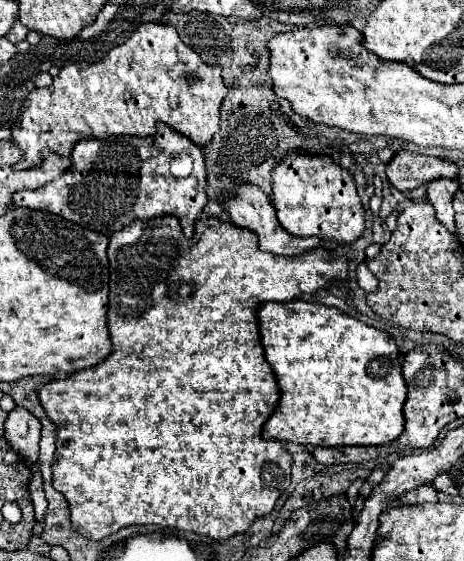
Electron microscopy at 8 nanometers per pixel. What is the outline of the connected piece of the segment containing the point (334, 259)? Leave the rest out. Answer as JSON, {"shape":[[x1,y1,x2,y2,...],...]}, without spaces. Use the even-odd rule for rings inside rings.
{"shape":[[205,214,205,220,201,218,197,220,197,226,191,238,181,236,179,218,173,218,173,216,169,216,169,222,163,222,163,218,149,220,149,222,135,220,123,230,111,234,109,248,107,248,107,256,111,264,111,282,109,282,111,292,109,292,107,322,109,322,109,332,113,342,113,354,97,366,91,366,67,376,67,380,53,380,39,388,41,406,45,408,47,416,57,424,53,488,63,492,63,496,69,502,73,530,85,534,91,540,101,540,131,524,159,524,159,526,205,534,217,540,227,540,237,532,249,530,255,518,269,514,277,498,289,486,291,464,293,464,291,454,277,440,261,440,261,428,277,410,281,392,279,392,277,378,269,362,265,360,257,310,267,300,289,302,299,298,301,294,315,294,321,288,329,288,335,282,341,282,341,286,349,288,349,260,325,246,317,246,299,256,277,256,275,258,277,262,273,264,273,254,261,252,257,242,259,240,255,232,249,232,247,228,235,226,231,222,225,222,207,214]]}

